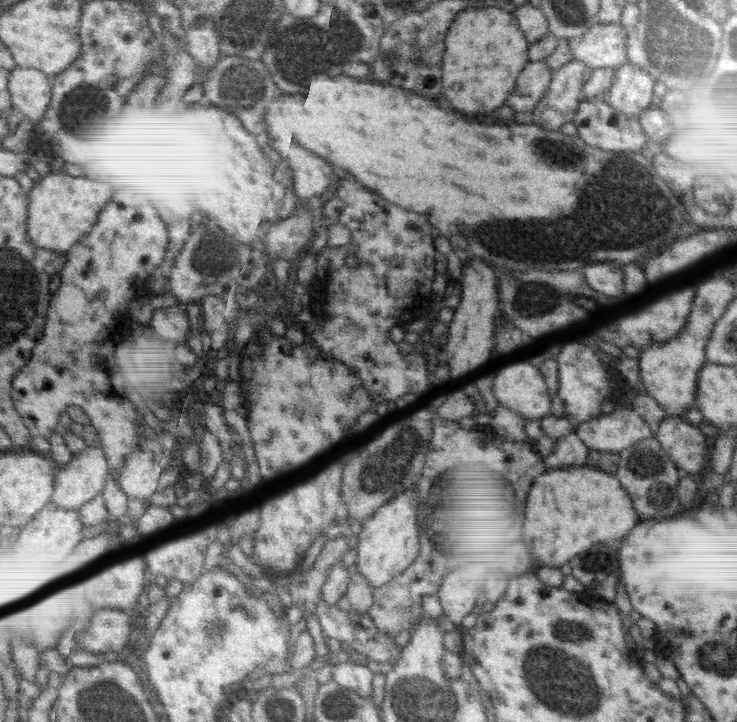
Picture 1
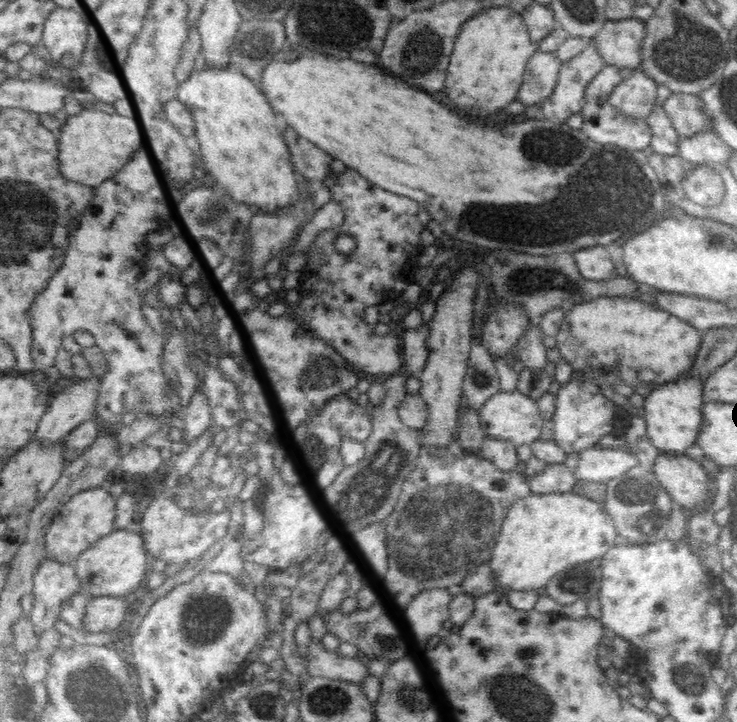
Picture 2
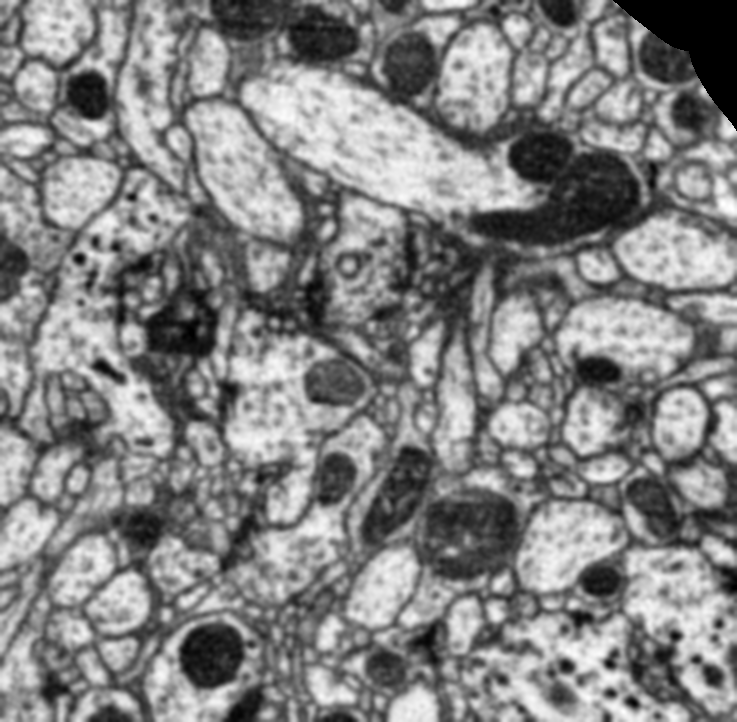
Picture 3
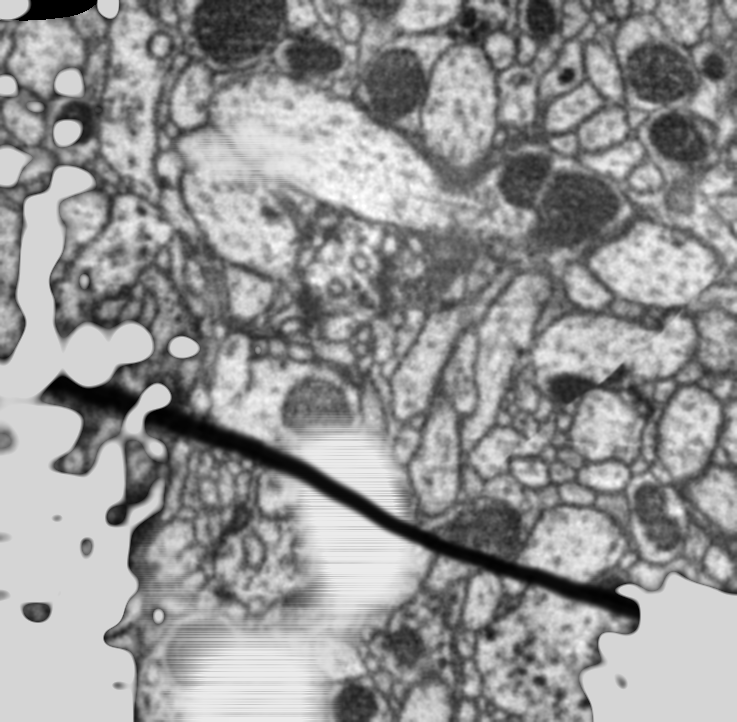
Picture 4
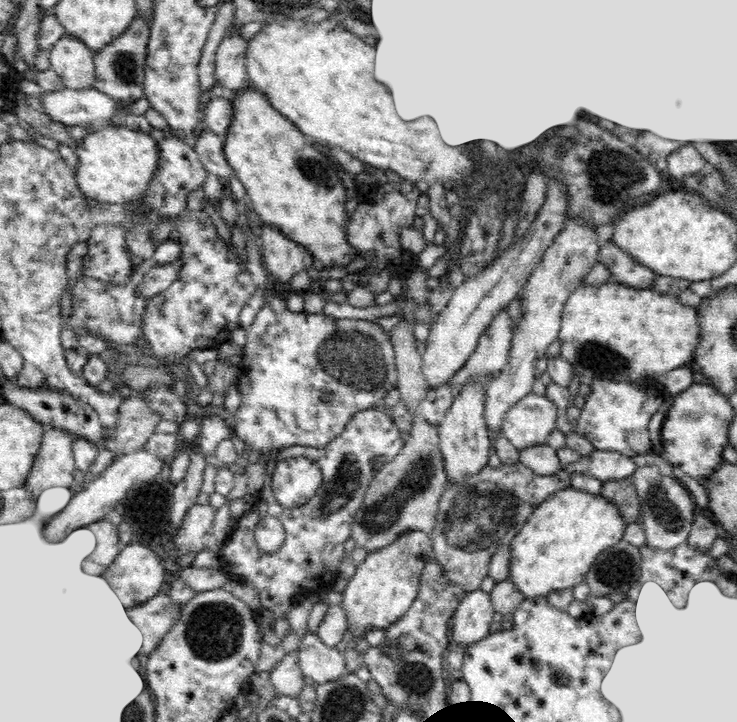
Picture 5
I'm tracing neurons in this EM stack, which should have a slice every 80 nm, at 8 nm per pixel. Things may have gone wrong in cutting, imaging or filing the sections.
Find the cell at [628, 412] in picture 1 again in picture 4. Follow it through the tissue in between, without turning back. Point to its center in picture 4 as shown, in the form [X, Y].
[608, 476]

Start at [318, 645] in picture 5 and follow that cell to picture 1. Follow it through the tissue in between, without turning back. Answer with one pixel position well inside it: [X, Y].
[356, 678]

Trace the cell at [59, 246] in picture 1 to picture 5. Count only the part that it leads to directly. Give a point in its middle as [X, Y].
[118, 164]

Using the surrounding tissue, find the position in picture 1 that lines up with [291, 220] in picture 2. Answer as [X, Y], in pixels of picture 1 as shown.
[298, 238]

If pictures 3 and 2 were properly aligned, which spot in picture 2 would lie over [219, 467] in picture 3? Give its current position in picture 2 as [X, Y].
[232, 428]

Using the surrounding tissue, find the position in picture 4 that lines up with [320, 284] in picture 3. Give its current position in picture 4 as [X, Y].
[305, 304]

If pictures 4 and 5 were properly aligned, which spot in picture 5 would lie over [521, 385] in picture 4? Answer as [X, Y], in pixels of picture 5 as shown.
[554, 351]

